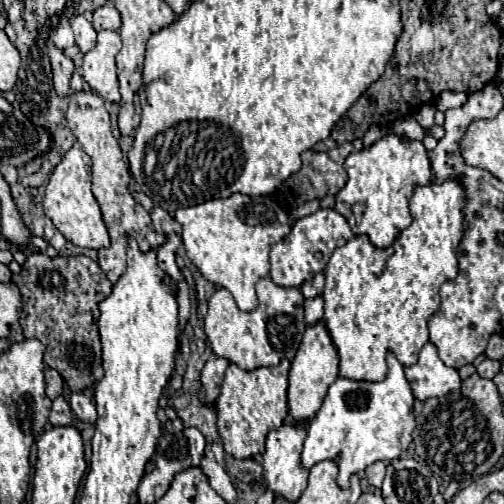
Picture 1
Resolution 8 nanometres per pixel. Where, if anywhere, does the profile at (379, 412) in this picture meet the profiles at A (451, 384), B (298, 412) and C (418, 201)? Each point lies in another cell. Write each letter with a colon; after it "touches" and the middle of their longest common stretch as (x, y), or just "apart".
A: touches (409, 383)
B: touches (322, 401)
C: touches (386, 369)

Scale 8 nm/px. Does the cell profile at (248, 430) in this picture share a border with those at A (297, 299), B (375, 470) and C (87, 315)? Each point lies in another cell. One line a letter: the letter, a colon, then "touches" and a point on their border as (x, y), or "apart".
A: touches (260, 365)
B: apart
C: apart

